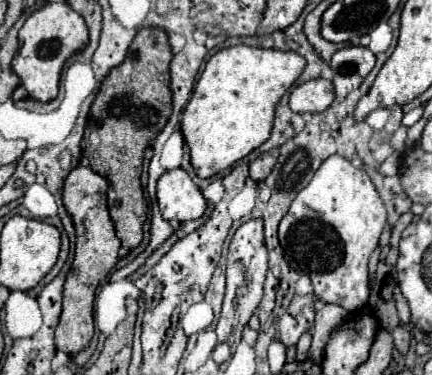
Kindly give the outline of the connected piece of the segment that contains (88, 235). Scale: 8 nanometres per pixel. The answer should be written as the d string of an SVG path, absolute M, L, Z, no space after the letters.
M77 166L63 184L63 206L69 212L75 232L77 232L77 244L75 244L75 260L71 266L71 272L65 280L63 290L63 312L59 326L55 330L55 346L57 350L73 356L81 352L91 336L93 336L93 302L95 302L95 290L99 282L109 274L109 270L115 266L119 258L121 242L115 234L115 226L109 218L107 210L107 180L93 172L91 168Z

